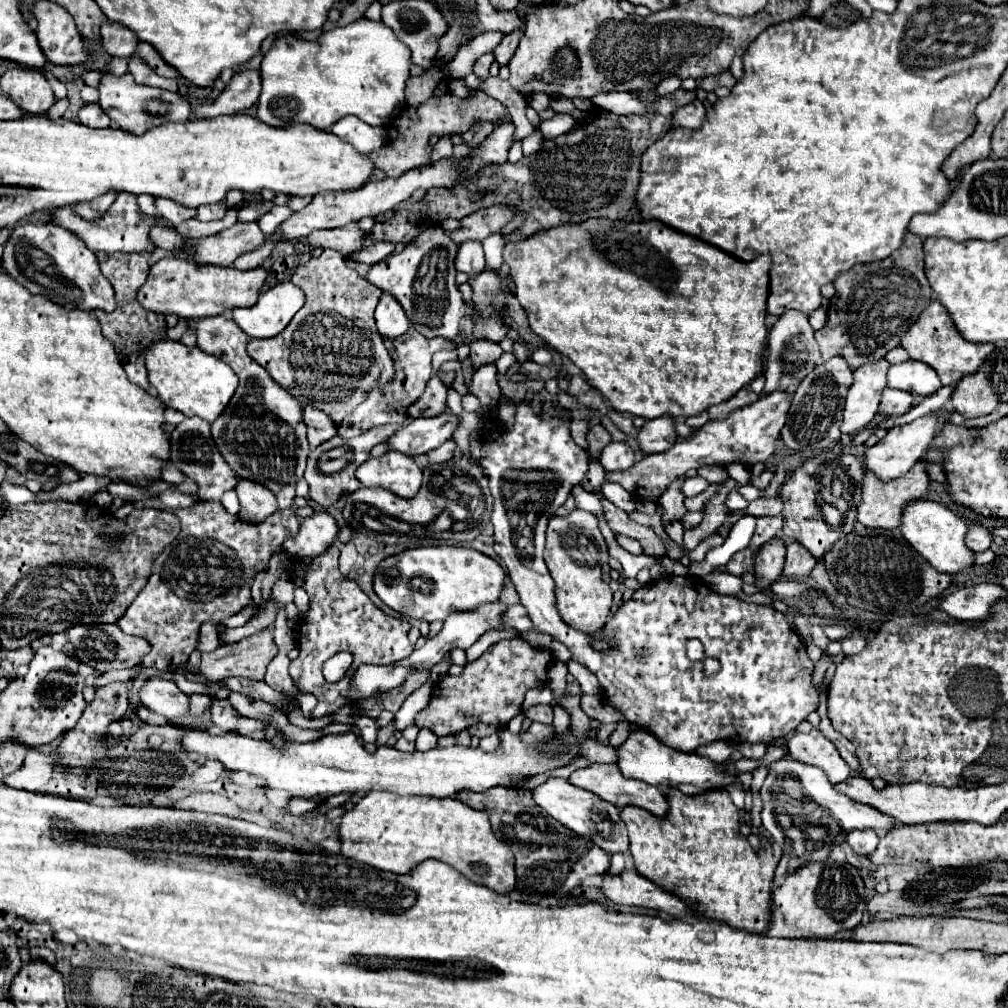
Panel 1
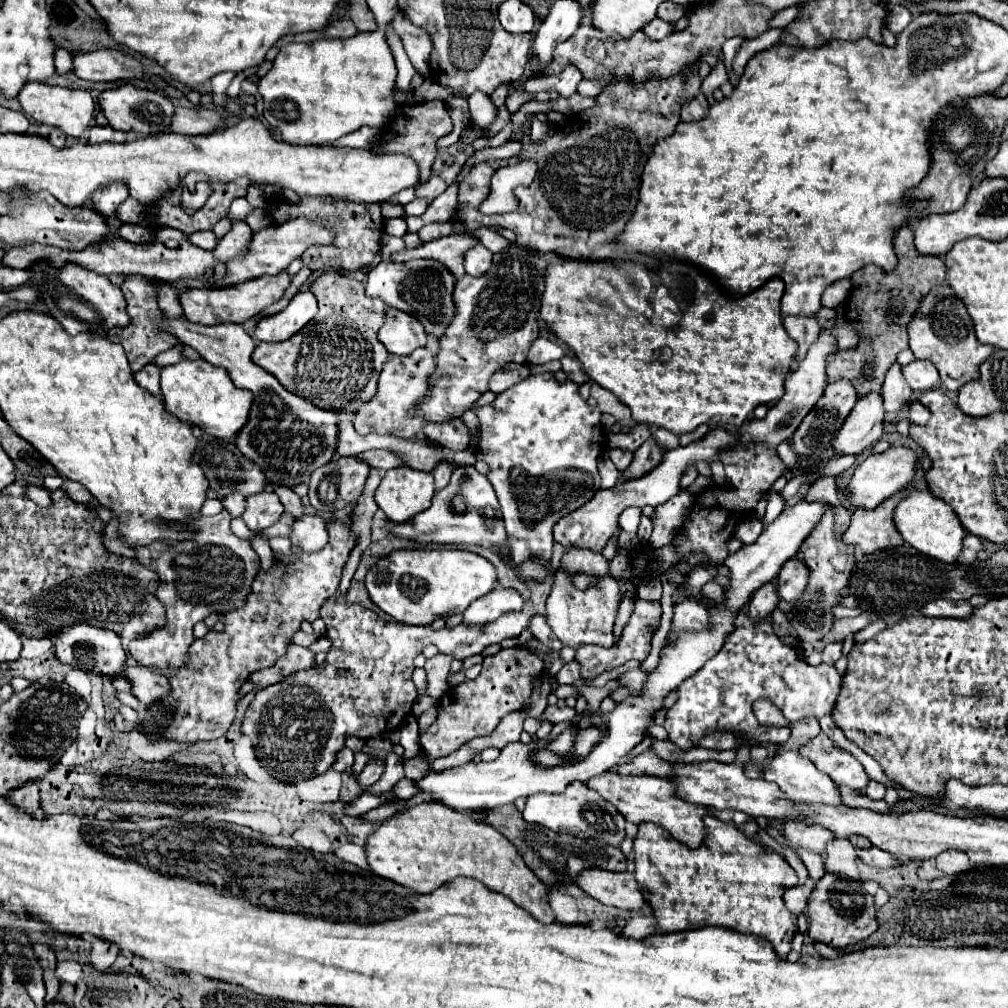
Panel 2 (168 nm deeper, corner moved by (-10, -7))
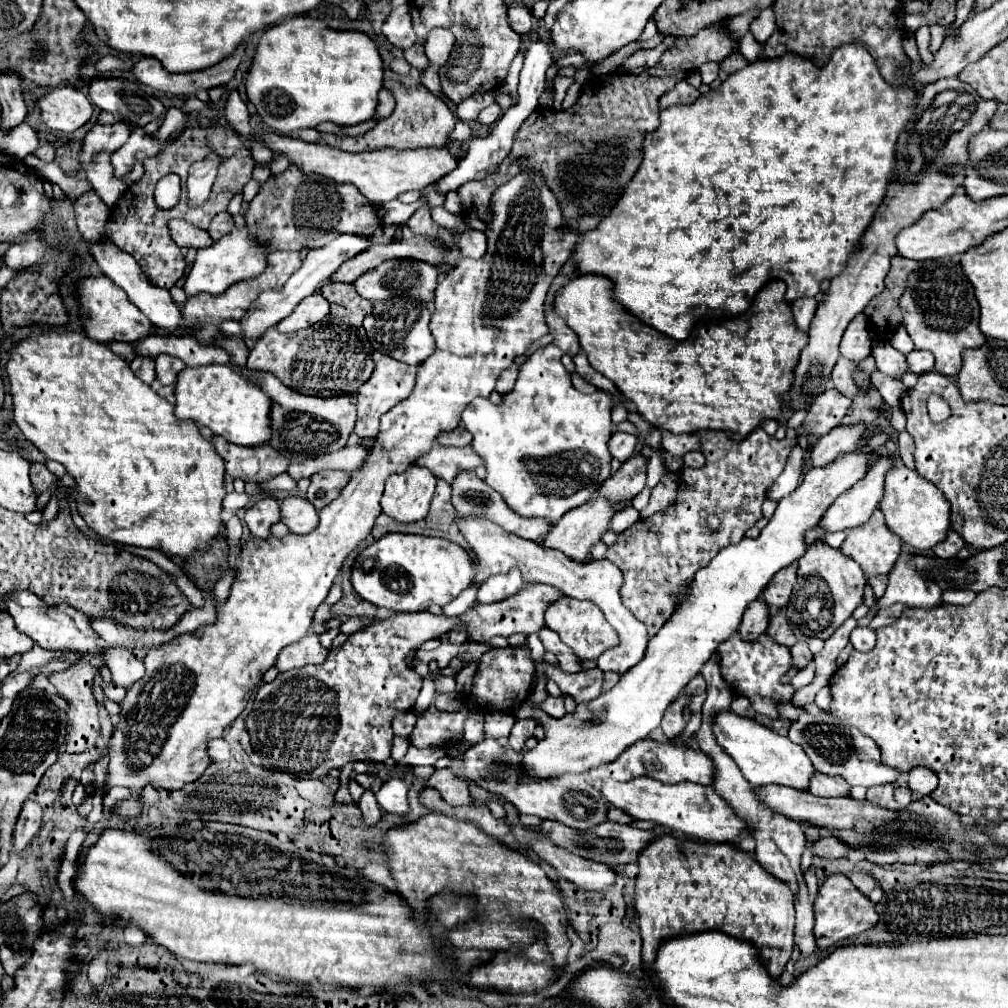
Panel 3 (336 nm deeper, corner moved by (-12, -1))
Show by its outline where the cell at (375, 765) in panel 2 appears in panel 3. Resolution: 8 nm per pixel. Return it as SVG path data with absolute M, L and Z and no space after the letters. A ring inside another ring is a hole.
M365 789L365 793L363 793L361 799L359 799L359 807L361 807L361 811L363 811L363 817L365 817L365 823L367 823L367 825L373 825L373 823L379 821L379 817L381 817L381 807L379 807L379 803L377 803L377 799L375 799L375 793L373 793L371 789Z

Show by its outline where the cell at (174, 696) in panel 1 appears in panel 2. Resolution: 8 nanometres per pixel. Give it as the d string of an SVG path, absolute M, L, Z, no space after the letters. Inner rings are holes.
M125 665L123 667L123 677L129 681L131 685L131 693L143 703L143 705L151 705L151 701L159 701L159 697L163 697L163 693L167 693L169 685L167 685L167 677L161 675L155 669L149 667L141 667L141 665Z

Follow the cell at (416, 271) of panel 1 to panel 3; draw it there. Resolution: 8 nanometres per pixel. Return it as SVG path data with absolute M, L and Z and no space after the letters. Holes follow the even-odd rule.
M389 259L379 267L363 273L355 281L355 287L357 287L357 293L369 301L383 301L397 295L409 295L413 299L419 299L421 303L425 303L425 307L429 307L429 311L433 311L433 295L435 295L437 283L439 283L437 267L429 263L413 261L413 259Z

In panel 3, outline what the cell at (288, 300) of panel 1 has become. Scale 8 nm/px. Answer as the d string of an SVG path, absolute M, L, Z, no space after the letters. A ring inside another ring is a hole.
M313 293L307 299L303 299L289 317L281 319L281 323L277 323L275 329L281 333L293 333L319 323L327 313L329 313L329 303L319 293Z

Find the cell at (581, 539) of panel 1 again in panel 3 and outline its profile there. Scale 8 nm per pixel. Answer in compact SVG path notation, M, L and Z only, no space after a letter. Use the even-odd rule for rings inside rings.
M573 597L557 599L545 611L545 625L559 633L561 641L573 649L573 653L581 659L597 659L601 653L617 645L617 631L609 627L607 619L601 615L601 609L589 601L577 601Z

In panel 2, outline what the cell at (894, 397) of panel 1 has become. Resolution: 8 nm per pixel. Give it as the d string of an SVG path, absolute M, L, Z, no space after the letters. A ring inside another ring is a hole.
M893 363L889 371L885 373L885 383L883 383L883 401L885 401L885 411L901 411L905 409L911 397L911 387L907 385L901 365Z

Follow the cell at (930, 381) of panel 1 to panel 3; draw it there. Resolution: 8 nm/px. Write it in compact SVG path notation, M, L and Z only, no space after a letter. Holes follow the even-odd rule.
M915 349L915 353L909 353L907 355L907 365L909 365L909 371L911 373L923 375L923 373L933 371L935 359L933 359L933 353L929 353L929 351L917 351Z

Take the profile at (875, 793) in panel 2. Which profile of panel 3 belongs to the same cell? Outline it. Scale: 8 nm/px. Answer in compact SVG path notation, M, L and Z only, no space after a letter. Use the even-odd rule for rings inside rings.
M885 783L885 785L877 785L875 789L867 789L867 801L877 803L879 807L887 807L887 809L897 809L897 803L893 799L893 785Z

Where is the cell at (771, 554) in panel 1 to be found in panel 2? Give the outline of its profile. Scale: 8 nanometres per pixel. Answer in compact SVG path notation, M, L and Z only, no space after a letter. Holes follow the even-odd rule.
M771 581L771 585L763 585L763 589L759 589L755 597L751 597L749 607L747 607L751 621L767 619L777 607L777 603L779 603L779 597L775 597L775 583Z

